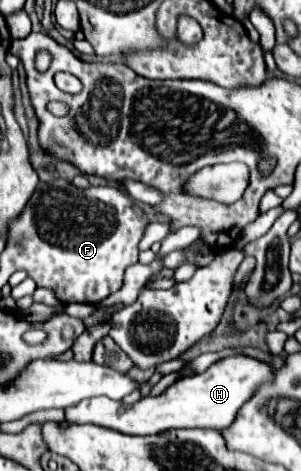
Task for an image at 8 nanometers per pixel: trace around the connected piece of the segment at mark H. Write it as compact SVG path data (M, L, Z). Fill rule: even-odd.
M228 356L214 362L206 372L176 380L158 396L144 396L136 404L126 406L110 398L90 398L64 408L66 422L96 424L116 432L146 436L160 434L172 428L214 428L222 430L234 422L242 404L256 392L256 386L272 378L272 366L248 356Z

